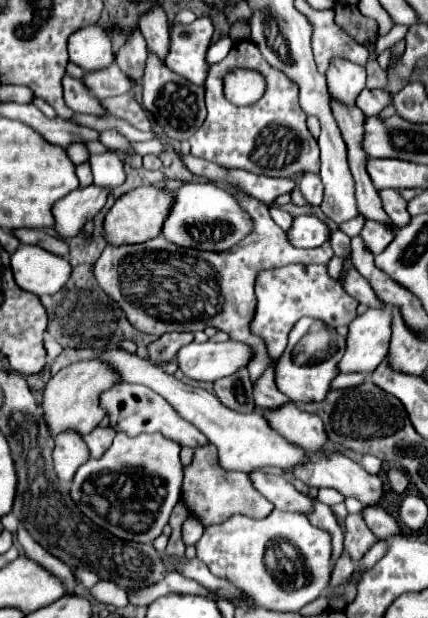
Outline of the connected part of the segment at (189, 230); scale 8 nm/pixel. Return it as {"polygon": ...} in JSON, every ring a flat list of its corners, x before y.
{"polygon":[[183,182,173,192,173,204,167,220,163,222,161,236,183,248,221,252,237,244,243,236,247,236,249,230,251,220,247,220,247,214,227,190,213,182]]}

